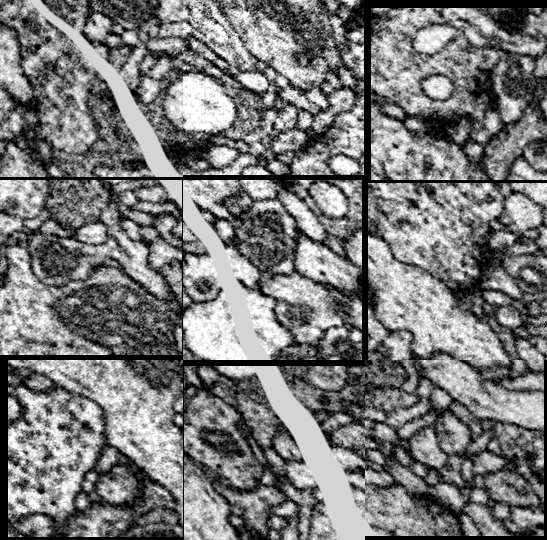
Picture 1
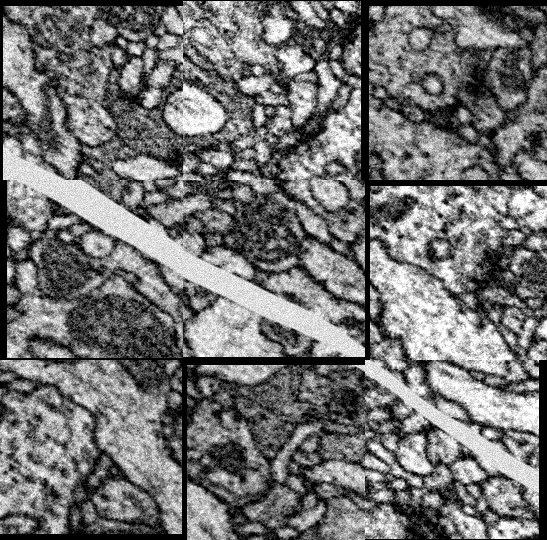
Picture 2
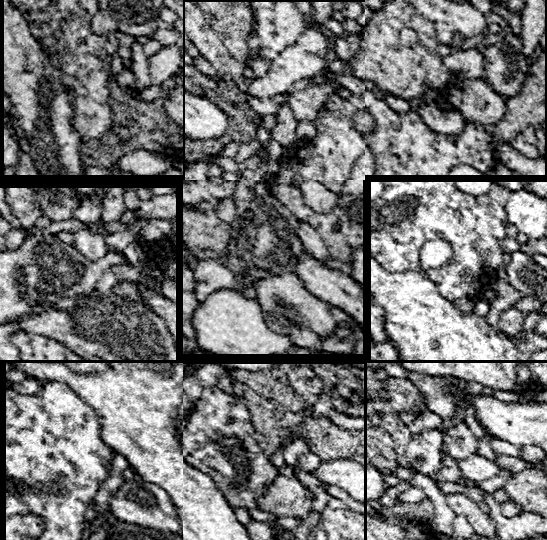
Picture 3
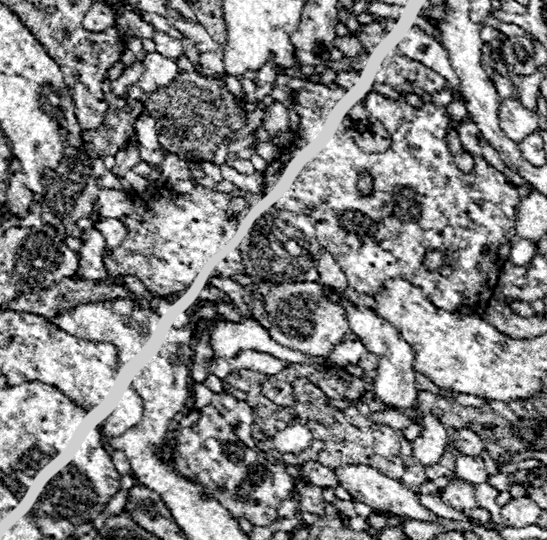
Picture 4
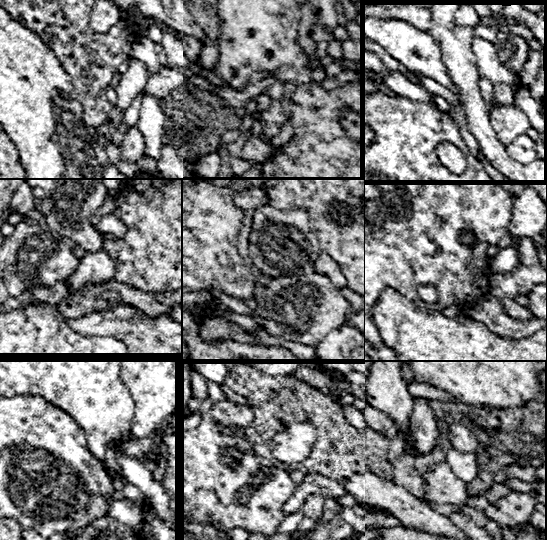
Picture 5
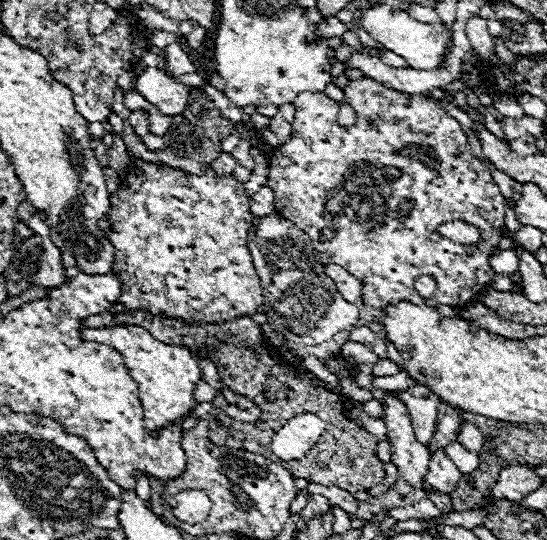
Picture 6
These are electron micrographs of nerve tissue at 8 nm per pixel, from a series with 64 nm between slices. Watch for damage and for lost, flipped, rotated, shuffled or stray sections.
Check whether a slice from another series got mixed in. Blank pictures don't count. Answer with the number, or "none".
none

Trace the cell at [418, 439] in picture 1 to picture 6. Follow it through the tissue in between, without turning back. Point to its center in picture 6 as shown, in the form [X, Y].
[422, 404]

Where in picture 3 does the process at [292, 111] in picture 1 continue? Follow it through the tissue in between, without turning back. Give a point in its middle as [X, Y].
[284, 133]

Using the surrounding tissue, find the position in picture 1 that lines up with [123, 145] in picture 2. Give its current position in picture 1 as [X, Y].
[107, 149]

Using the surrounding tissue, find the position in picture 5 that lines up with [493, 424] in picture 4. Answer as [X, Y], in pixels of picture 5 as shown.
[483, 420]

